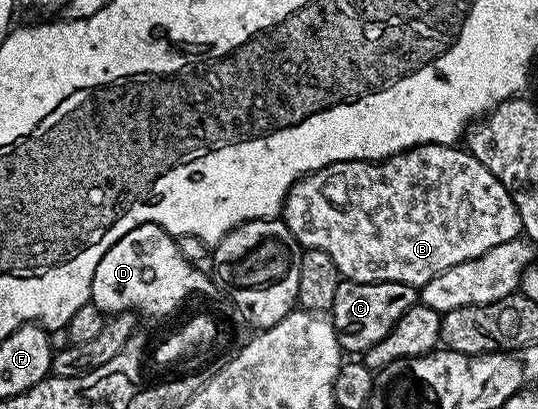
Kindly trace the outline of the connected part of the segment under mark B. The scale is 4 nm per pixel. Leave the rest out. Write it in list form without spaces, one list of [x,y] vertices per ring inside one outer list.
[[[427,142],[425,146],[403,150],[401,154],[383,158],[380,162],[335,162],[326,168],[304,175],[299,182],[292,185],[290,192],[284,198],[282,221],[286,224],[286,228],[290,228],[290,232],[294,232],[301,247],[326,252],[326,256],[330,256],[330,260],[338,264],[341,279],[349,282],[401,282],[417,288],[424,286],[434,276],[438,276],[438,272],[446,272],[446,268],[454,268],[454,264],[474,260],[490,252],[490,248],[498,244],[506,244],[521,237],[522,234],[518,208],[514,204],[512,194],[498,180],[498,176],[490,173],[474,155],[468,153],[467,149],[457,148],[455,145],[439,146],[436,142]]]

